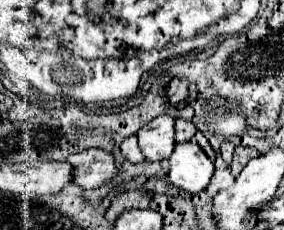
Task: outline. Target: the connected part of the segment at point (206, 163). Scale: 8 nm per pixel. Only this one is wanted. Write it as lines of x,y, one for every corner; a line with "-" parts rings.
194,140
182,144
176,142
168,162
168,180
186,192
202,192
214,172
212,160
202,152
202,148

